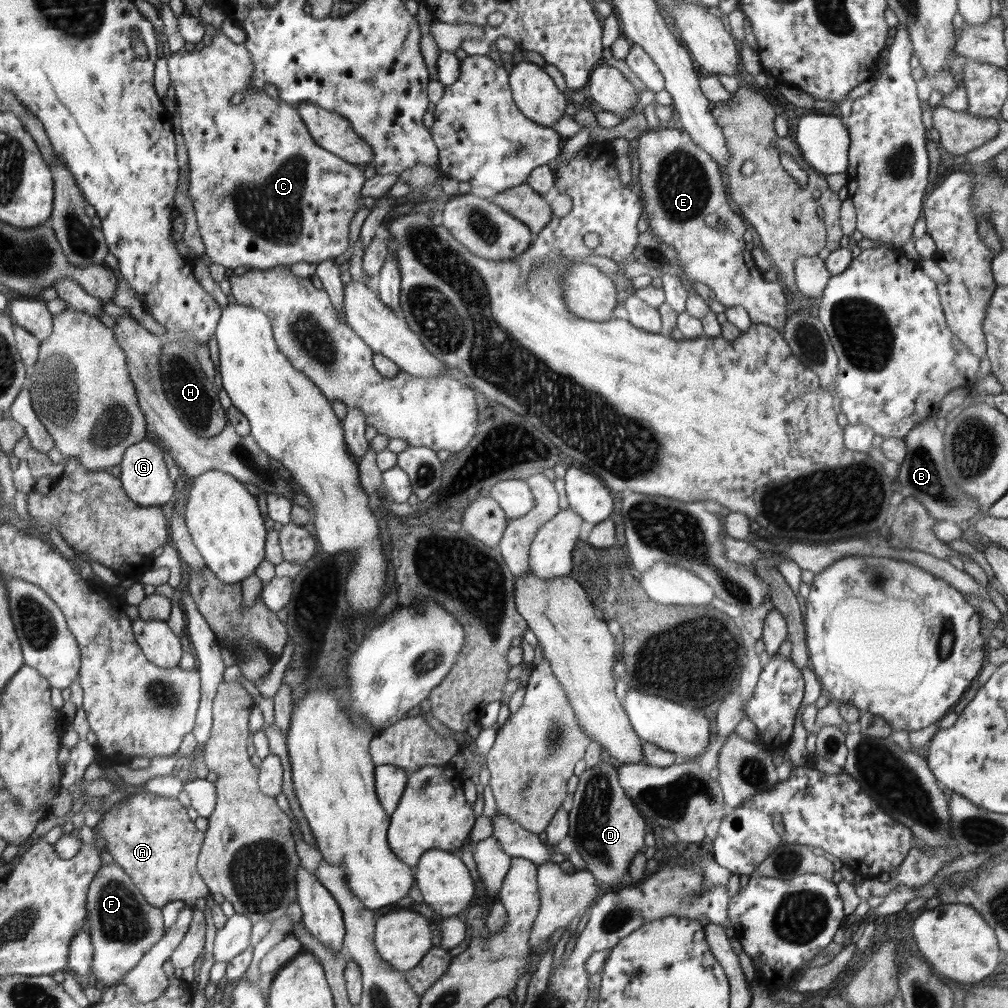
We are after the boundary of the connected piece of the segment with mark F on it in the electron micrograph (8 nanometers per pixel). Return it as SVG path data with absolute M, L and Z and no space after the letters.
M116 863L100 867L90 882L86 901L94 947L92 973L107 988L118 984L164 935L163 915L160 909L146 903L142 892Z

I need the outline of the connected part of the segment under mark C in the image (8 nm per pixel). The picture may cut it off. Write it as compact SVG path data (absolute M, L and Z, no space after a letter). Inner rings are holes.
M222 31L213 37L209 46L204 46L200 51L180 49L180 52L172 53L167 60L168 74L170 82L174 84L176 91L176 113L180 118L180 130L186 150L188 150L188 160L190 164L190 189L188 196L192 198L195 215L198 223L198 230L205 244L205 253L214 264L222 264L224 268L234 269L237 266L256 269L272 269L273 267L289 266L297 262L308 262L320 264L328 258L336 258L344 254L350 248L350 222L354 214L362 207L360 194L363 190L365 178L363 167L346 162L338 155L332 154L329 150L324 150L310 136L300 113L293 105L282 101L280 98L269 98L265 92L257 92L252 87L252 72L254 71L254 61L252 55L246 49L244 43L236 44L230 40ZM234 94L243 95L242 103L232 102Z

